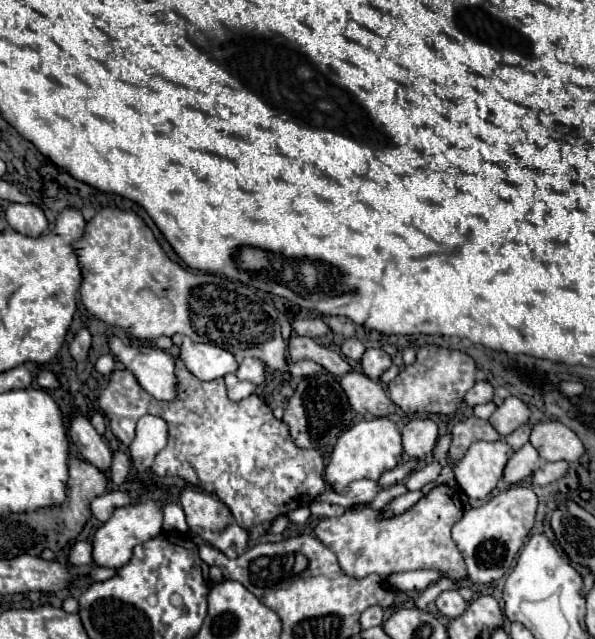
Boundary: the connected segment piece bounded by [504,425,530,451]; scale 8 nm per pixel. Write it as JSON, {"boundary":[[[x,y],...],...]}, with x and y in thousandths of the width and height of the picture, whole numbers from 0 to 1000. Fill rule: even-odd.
{"boundary":[[[877,665],[877,668],[871,668],[864,678],[857,678],[854,684],[847,684],[847,690],[850,690],[864,706],[871,706],[881,693],[887,693],[887,684],[891,684],[891,665]]]}

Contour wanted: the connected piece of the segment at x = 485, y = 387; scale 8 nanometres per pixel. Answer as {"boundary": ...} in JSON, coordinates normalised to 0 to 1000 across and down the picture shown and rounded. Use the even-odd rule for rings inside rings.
{"boundary":[[[803,596],[787,615],[783,615],[783,631],[790,637],[797,634],[807,634],[807,631],[824,631],[830,621],[830,606],[820,599],[820,596]]]}

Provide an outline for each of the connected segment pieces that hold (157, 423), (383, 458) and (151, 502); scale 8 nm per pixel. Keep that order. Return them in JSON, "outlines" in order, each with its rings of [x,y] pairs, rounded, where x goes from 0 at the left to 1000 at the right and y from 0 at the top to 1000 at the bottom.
{"outlines":[[[[245,649],[232,659],[229,684],[218,696],[218,718],[232,740],[245,740],[252,734],[262,709],[279,693],[279,681],[282,681],[279,662],[269,653]]],[[[625,653],[598,662],[592,671],[578,674],[561,696],[561,706],[555,712],[551,731],[548,731],[548,756],[565,768],[578,772],[585,756],[602,750],[625,750],[635,753],[642,740],[662,734],[676,718],[676,690],[672,674],[662,659],[652,653]]],[[[239,765],[232,781],[222,790],[202,793],[192,800],[182,818],[175,818],[158,837],[158,881],[171,887],[205,887],[218,878],[222,859],[249,844],[259,844],[272,831],[272,793],[276,793],[276,768],[269,765]]]]}

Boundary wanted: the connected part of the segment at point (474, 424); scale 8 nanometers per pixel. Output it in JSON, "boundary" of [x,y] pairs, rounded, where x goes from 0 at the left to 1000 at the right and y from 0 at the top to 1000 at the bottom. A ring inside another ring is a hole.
{"boundary":[[[790,649],[760,668],[760,696],[753,706],[753,725],[773,721],[797,690],[837,690],[837,687],[840,681],[824,665],[824,659]]]}

